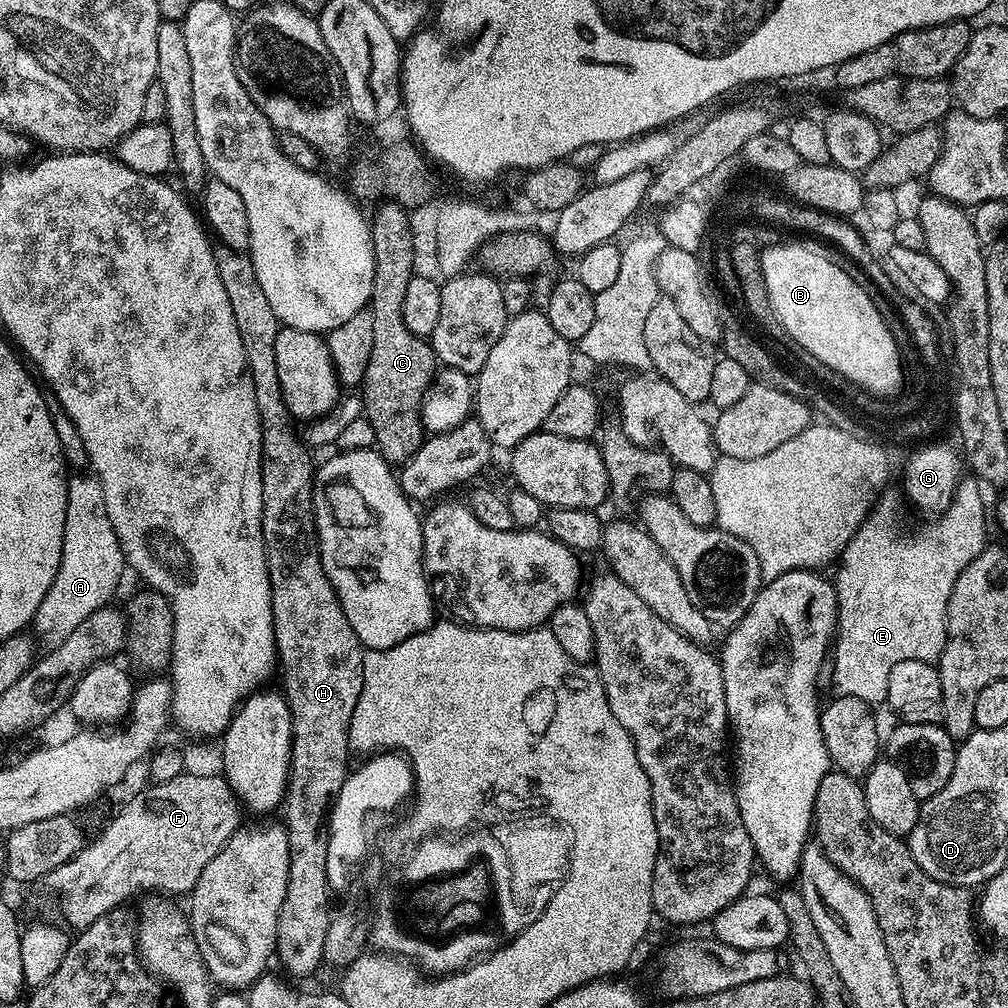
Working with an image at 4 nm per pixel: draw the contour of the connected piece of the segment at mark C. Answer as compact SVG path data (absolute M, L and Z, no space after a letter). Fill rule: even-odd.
M384 202L376 217L370 220L376 259L370 301L374 332L373 349L362 383L362 404L370 426L374 426L375 447L392 466L407 464L426 439L421 408L438 368L431 343L410 334L402 318L402 298L416 264L416 244L412 241L412 224L408 216L409 213L397 203Z

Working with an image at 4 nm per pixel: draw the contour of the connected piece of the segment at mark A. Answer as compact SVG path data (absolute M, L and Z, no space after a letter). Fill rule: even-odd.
M92 474L73 475L68 482L62 562L46 598L42 598L42 606L38 606L34 628L53 642L64 641L82 622L111 601L108 599L115 594L123 572L126 572L124 551L110 522L99 480Z

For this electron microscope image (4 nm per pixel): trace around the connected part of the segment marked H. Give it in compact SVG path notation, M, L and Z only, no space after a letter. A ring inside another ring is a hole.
M223 246L215 249L216 265L218 266L218 274L222 278L222 287L226 290L226 298L230 298L230 306L234 310L234 322L238 322L238 334L242 338L243 350L246 351L246 358L251 378L254 386L255 405L258 406L258 414L260 418L260 428L266 433L266 443L262 453L262 530L264 531L264 546L268 551L268 576L272 579L272 625L276 631L276 650L278 653L278 664L284 668L284 688L283 695L288 701L288 708L292 711L292 766L288 773L288 790L286 793L286 803L283 805L282 823L288 830L288 849L290 850L290 874L288 875L288 885L286 886L286 898L282 904L280 911L280 921L278 922L278 930L276 931L276 950L275 959L280 959L280 964L292 976L312 976L316 972L316 967L322 964L324 960L324 947L326 946L326 932L328 930L328 922L330 919L330 911L328 912L328 894L330 895L330 887L327 880L327 846L328 846L328 830L326 825L329 823L329 813L333 806L334 798L339 794L343 782L350 773L350 765L348 766L348 752L350 753L350 745L348 743L348 731L350 730L350 722L354 710L358 706L358 698L362 694L362 686L364 685L364 658L366 649L360 643L358 634L354 634L354 626L350 626L350 622L346 618L346 614L342 610L342 606L338 602L338 594L334 594L334 586L330 586L330 578L326 578L326 570L320 561L320 542L316 538L316 515L312 509L312 485L314 483L314 463L312 464L312 456L307 452L309 449L303 443L300 444L280 444L280 432L286 431L292 417L285 405L281 394L281 382L278 380L277 359L275 357L274 342L278 338L282 327L280 320L274 314L274 310L270 307L270 302L266 299L266 294L262 290L262 285L258 282L258 274L254 274L254 266L251 259L241 252L236 252L232 248Z

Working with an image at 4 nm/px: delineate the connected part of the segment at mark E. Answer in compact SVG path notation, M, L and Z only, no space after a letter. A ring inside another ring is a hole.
M976 478L961 479L956 486L956 492L952 496L950 506L944 512L939 513L938 518L933 524L928 524L921 530L917 536L903 536L900 528L896 525L896 508L887 498L881 499L879 503L873 507L868 513L868 519L864 521L864 525L854 534L854 538L850 540L843 552L838 557L838 565L840 569L834 575L834 583L836 585L836 606L838 609L838 635L834 640L834 656L836 652L836 661L832 664L832 680L836 683L836 692L841 696L857 696L862 698L870 705L879 705L878 702L887 701L888 683L890 682L890 670L894 670L894 666L898 666L898 662L905 660L921 660L927 664L935 665L940 659L942 650L946 646L946 638L948 637L948 599L954 590L954 582L958 578L958 574L962 574L962 570L966 570L966 566L970 566L970 562L974 562L974 558L978 558L978 554L982 554L988 540L988 516L984 513L984 496L980 493L982 487L981 481Z

